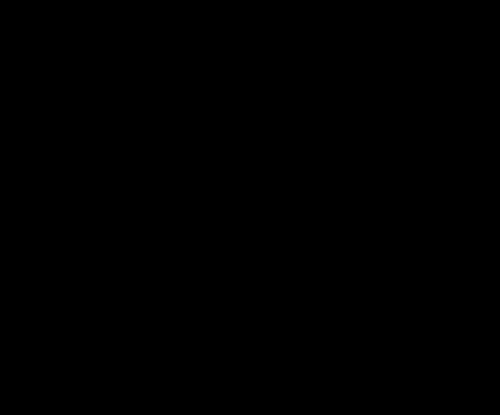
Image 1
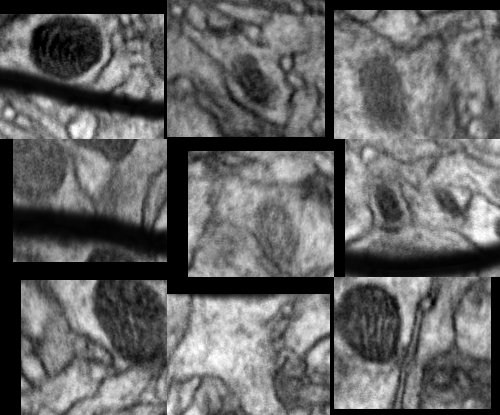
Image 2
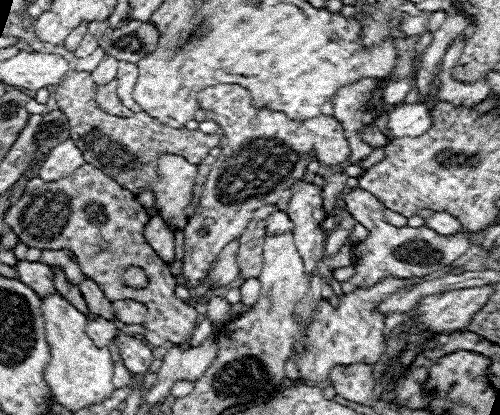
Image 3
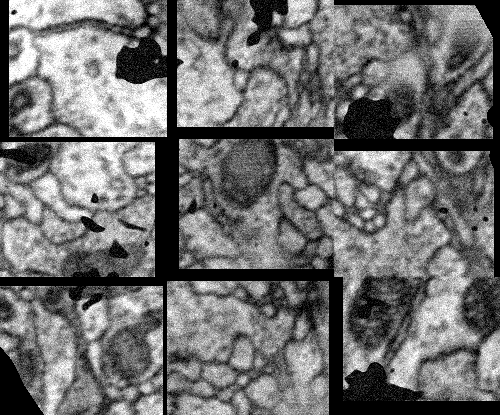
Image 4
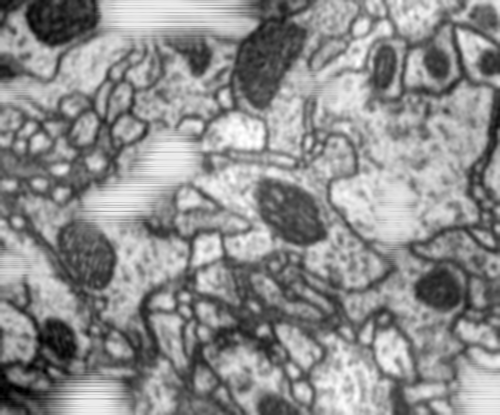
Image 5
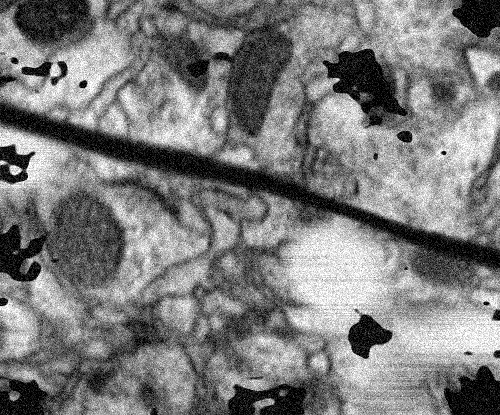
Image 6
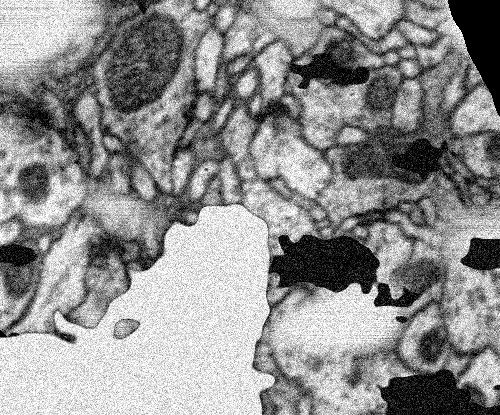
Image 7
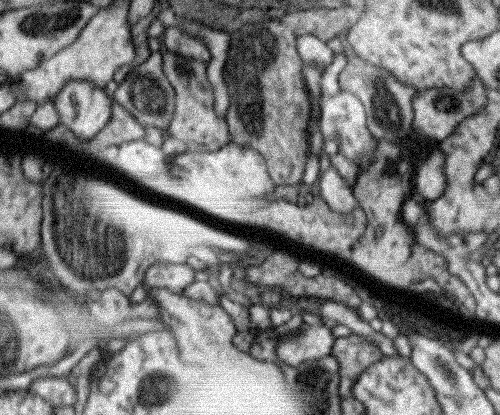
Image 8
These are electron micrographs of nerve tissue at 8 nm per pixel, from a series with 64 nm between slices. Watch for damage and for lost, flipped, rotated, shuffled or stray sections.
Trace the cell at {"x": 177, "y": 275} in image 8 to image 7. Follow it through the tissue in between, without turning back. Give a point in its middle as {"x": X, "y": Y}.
{"x": 118, "y": 170}

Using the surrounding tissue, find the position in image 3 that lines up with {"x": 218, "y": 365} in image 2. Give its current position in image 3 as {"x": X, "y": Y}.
{"x": 326, "y": 81}

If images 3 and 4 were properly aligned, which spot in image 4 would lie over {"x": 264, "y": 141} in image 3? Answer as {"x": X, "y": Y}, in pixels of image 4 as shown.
{"x": 234, "y": 156}

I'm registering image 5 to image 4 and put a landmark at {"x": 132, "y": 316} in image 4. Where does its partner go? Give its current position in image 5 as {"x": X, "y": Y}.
{"x": 212, "y": 52}

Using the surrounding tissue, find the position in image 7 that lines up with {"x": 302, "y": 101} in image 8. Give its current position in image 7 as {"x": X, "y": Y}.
{"x": 389, "y": 210}

